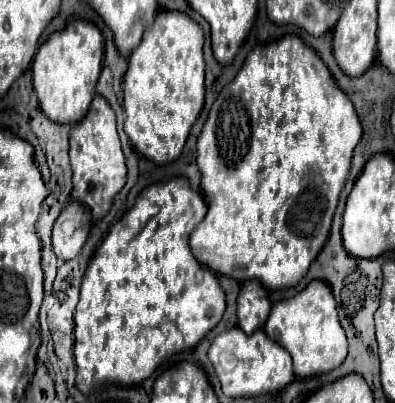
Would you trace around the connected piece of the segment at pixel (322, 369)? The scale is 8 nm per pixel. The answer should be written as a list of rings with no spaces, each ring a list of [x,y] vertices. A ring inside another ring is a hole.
[[[310,281],[310,285],[304,291],[296,293],[296,297],[274,305],[264,331],[272,341],[280,343],[292,355],[294,373],[298,377],[328,373],[340,367],[348,355],[348,341],[338,321],[336,301],[324,281]]]

